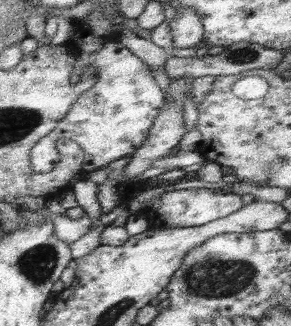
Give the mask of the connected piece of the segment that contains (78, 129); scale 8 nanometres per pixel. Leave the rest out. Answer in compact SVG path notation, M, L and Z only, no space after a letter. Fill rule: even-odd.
M116 38L105 39L108 43L94 53L87 56L80 55L77 62L76 72L73 72L75 84L83 79L85 68L95 68L97 84L85 92L75 104L66 118L49 138L42 139L33 148L33 166L37 172L49 173L51 168L47 166L47 160L53 164L53 146L62 139L73 140L86 152L84 169L87 172L100 169L113 160L125 158L127 154L134 152L148 140L153 124L157 122L157 116L164 111L166 94L157 83L154 71L133 54L121 41ZM49 156L49 158L47 158Z

